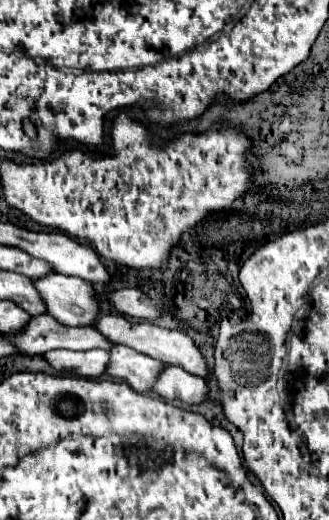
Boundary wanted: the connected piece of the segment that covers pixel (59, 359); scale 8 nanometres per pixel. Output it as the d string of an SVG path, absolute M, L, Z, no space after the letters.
M49 350L43 358L61 372L71 372L83 378L99 378L105 374L109 366L109 352L105 350L87 350L87 352L73 352L73 350Z

